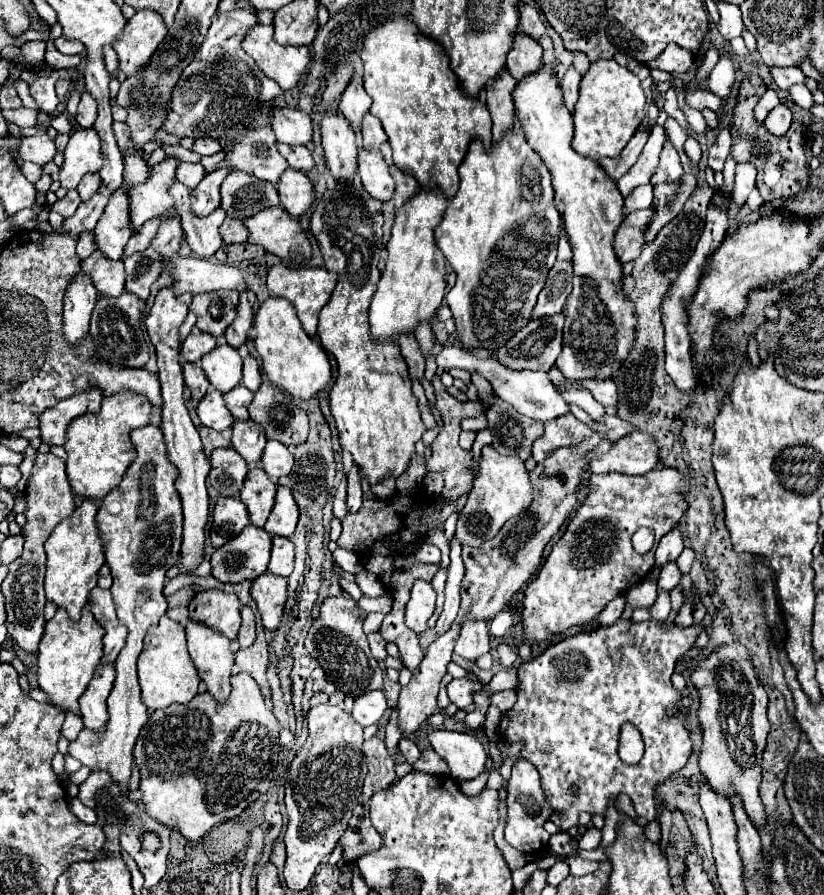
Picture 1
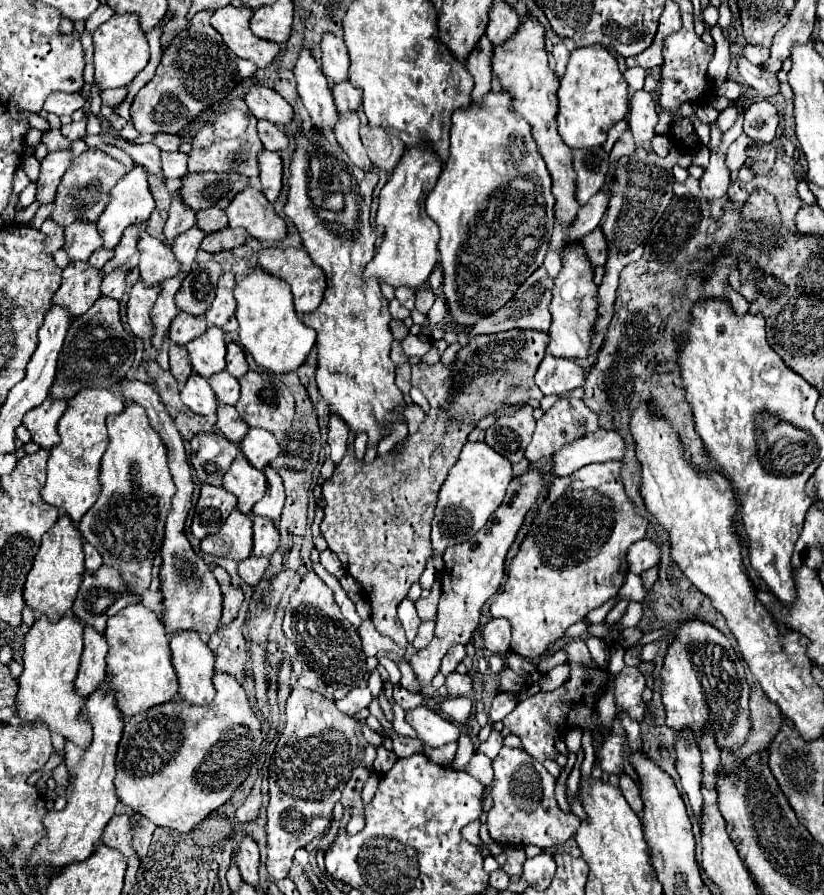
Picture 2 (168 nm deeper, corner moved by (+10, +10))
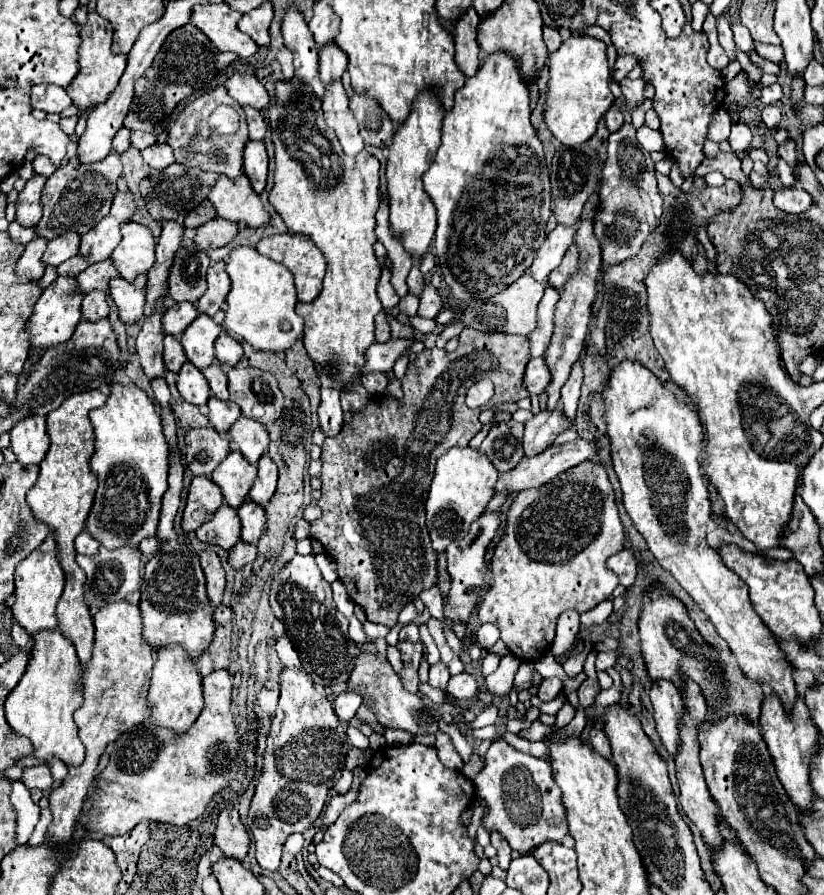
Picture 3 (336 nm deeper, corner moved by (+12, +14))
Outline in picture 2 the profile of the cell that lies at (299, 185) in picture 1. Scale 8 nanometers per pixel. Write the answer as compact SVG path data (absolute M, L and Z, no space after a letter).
M262 150L258 156L258 168L260 168L260 182L262 182L262 194L274 202L282 188L282 160L278 152Z

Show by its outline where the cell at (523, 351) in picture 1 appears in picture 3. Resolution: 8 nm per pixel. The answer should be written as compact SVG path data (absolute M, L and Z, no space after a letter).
M466 328L462 334L460 334L460 342L458 342L458 348L454 352L448 352L448 350L440 350L440 348L432 348L432 350L422 350L410 364L408 364L408 370L406 370L406 376L404 376L404 400L398 402L394 400L392 396L384 394L384 396L378 396L374 400L374 406L372 402L366 406L366 410L362 412L354 412L354 420L344 424L342 432L336 436L336 438L326 438L324 446L322 446L322 496L318 500L318 506L322 508L322 516L318 520L312 520L312 528L310 528L310 536L320 540L324 550L336 560L338 564L338 576L340 576L340 582L348 588L348 594L350 598L360 604L364 610L366 610L366 616L370 622L376 622L376 624L384 624L388 628L394 628L396 622L398 622L398 614L400 610L404 608L404 604L412 602L414 598L418 598L418 594L424 590L424 588L430 588L436 584L436 552L430 544L430 536L428 536L428 530L426 530L426 494L430 490L430 478L434 474L434 466L436 466L436 460L446 454L452 446L468 446L468 442L476 436L476 432L482 428L480 420L478 420L478 414L480 414L480 408L476 410L470 410L464 402L466 398L466 392L468 388L482 380L482 378L488 378L492 380L494 384L494 398L488 402L488 406L484 406L484 410L492 408L494 404L498 402L518 402L520 398L528 398L530 392L526 388L522 388L522 374L526 372L526 364L530 362L530 342L528 342L528 336L516 336L516 334L502 334L502 332L478 332L478 330L470 330Z

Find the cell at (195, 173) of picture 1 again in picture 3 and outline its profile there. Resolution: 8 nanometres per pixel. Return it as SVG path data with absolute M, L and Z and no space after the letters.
M154 144L142 150L142 156L152 170L164 170L166 166L174 164L174 152L170 150L168 144Z

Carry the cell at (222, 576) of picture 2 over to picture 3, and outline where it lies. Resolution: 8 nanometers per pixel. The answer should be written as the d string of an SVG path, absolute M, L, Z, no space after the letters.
M200 552L200 564L206 574L206 586L208 586L208 598L212 602L212 608L218 608L222 604L222 596L226 590L226 572L220 564L218 554L214 552Z

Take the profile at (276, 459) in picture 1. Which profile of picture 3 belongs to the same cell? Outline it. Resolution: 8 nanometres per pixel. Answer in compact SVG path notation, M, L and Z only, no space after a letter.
M240 416L238 422L230 428L230 438L250 464L256 464L270 444L266 428L260 422L254 422L244 416Z

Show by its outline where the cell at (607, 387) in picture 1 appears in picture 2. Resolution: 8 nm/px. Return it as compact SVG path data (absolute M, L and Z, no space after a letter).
M548 354L536 370L536 386L542 390L544 396L570 392L574 388L584 386L584 380L584 370L580 370L580 366L576 366L572 360L552 358Z

